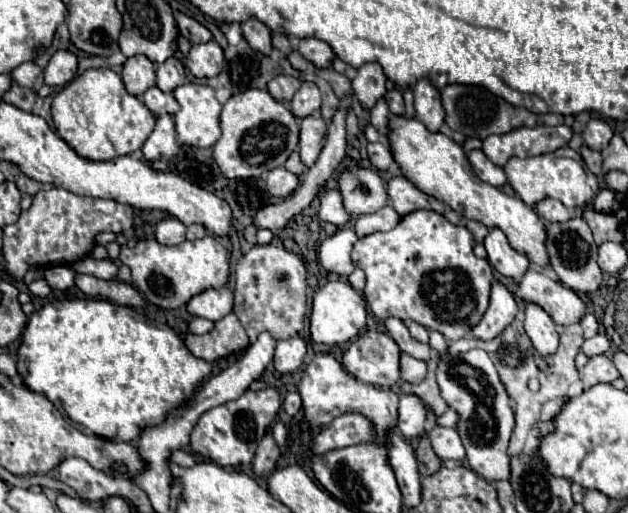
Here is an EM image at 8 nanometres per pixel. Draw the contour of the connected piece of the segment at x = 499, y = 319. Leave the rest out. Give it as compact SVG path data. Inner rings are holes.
M493 281L489 307L481 317L481 321L471 329L471 335L477 339L495 339L515 319L515 313L517 313L517 303L513 295L507 291L505 285Z

